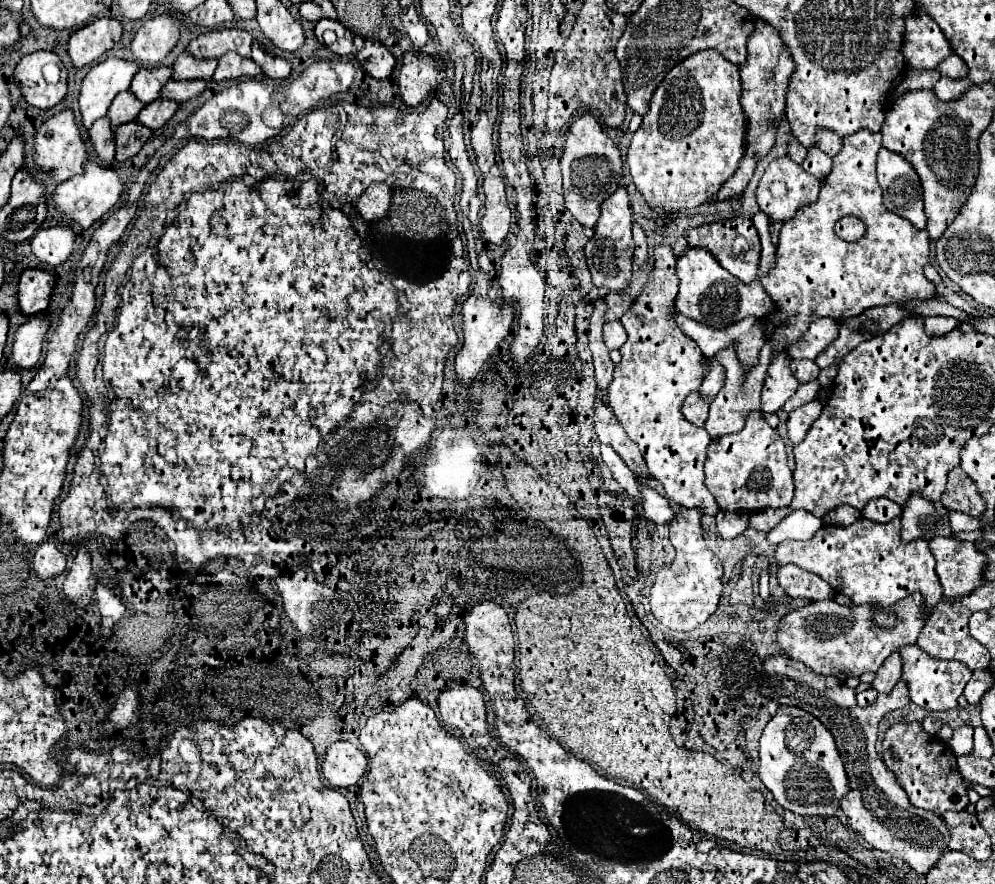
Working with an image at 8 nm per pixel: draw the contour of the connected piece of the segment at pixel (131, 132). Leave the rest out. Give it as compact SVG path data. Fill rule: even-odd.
M138 121L124 123L116 129L116 161L126 161L134 157L142 145L152 137L152 129L140 125Z

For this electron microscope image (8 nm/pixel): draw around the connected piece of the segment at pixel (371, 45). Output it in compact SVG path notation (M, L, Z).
M366 41L366 47L362 47L356 57L362 61L366 73L374 79L390 77L396 65L394 55L380 41Z

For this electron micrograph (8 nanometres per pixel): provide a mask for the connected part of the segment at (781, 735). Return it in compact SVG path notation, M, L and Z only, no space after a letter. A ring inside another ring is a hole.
M778 707L776 717L766 725L760 739L760 779L784 809L802 817L838 817L840 801L850 791L844 763L840 759L838 747L834 745L832 733L826 731L824 725L814 719L814 715L796 707Z

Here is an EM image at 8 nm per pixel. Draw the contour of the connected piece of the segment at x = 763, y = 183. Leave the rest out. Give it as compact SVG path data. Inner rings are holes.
M786 155L786 157L774 159L766 167L766 171L764 171L764 175L762 175L760 183L758 183L758 189L756 189L756 201L758 201L760 211L764 211L770 217L770 221L784 223L784 221L792 219L798 213L800 207L806 207L806 205L816 203L818 193L820 193L820 181L814 175L806 173L802 169L802 165L794 163Z

